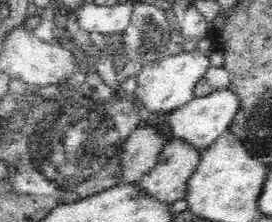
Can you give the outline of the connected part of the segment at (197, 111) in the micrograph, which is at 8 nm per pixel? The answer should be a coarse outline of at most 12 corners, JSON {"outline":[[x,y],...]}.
{"outline":[[226,87],[160,119],[174,138],[206,149],[242,107]]}

